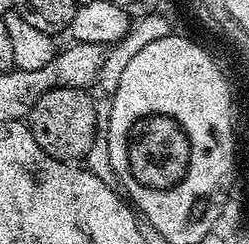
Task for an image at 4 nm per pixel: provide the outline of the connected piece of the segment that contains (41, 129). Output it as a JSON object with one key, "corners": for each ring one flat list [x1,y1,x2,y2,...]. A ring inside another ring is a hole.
{"corners":[[85,88,52,89,40,95,32,107,28,124,32,131,32,139,47,155,57,161,67,163,81,162,81,157,94,145,94,136,100,133,100,117,94,101,89,97]]}

